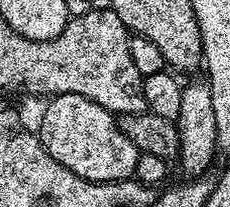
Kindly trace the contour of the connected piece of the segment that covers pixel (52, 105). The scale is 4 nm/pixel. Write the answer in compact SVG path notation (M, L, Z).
M65 93L56 95L46 100L47 108L39 119L37 134L39 140L45 145L49 157L53 161L61 161L65 169L69 169L77 177L88 179L90 183L108 183L118 179L130 179L134 176L137 157L140 155L138 149L121 133L119 120L112 112L105 110L97 101L89 101L89 97L81 97L77 93Z

